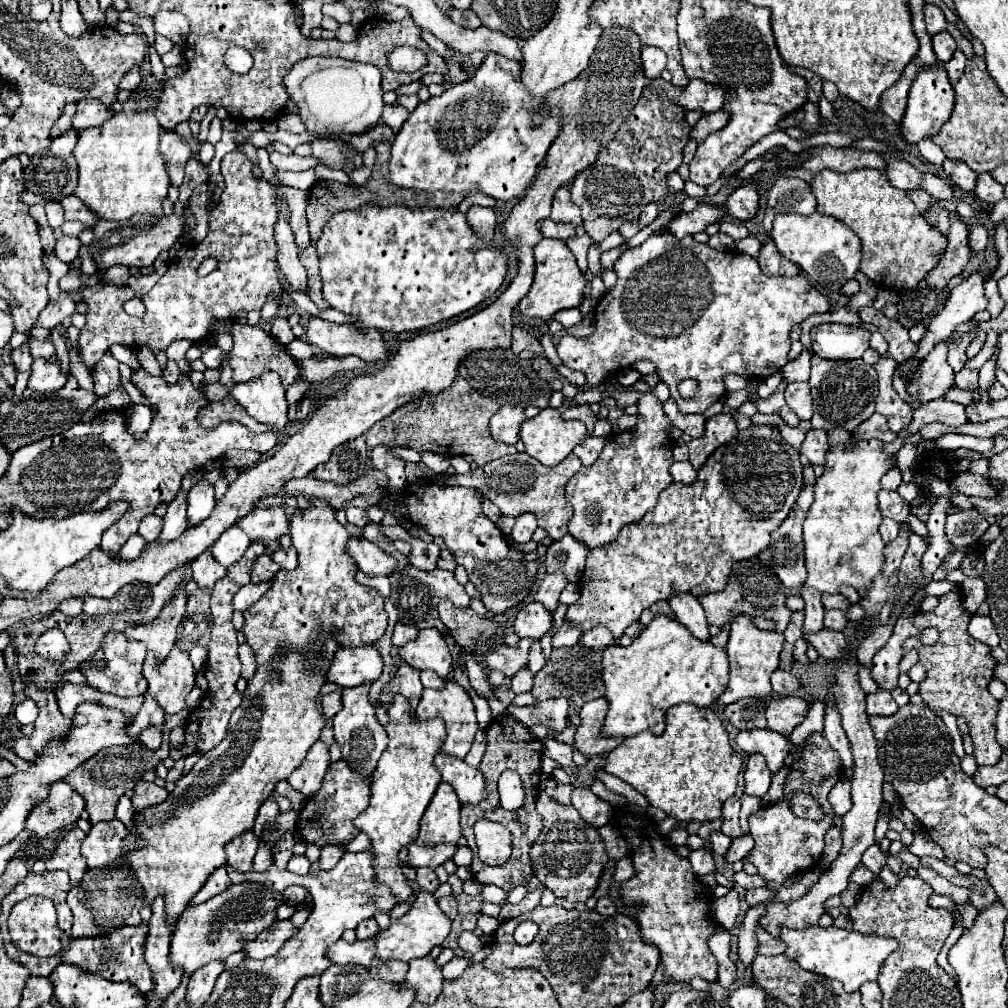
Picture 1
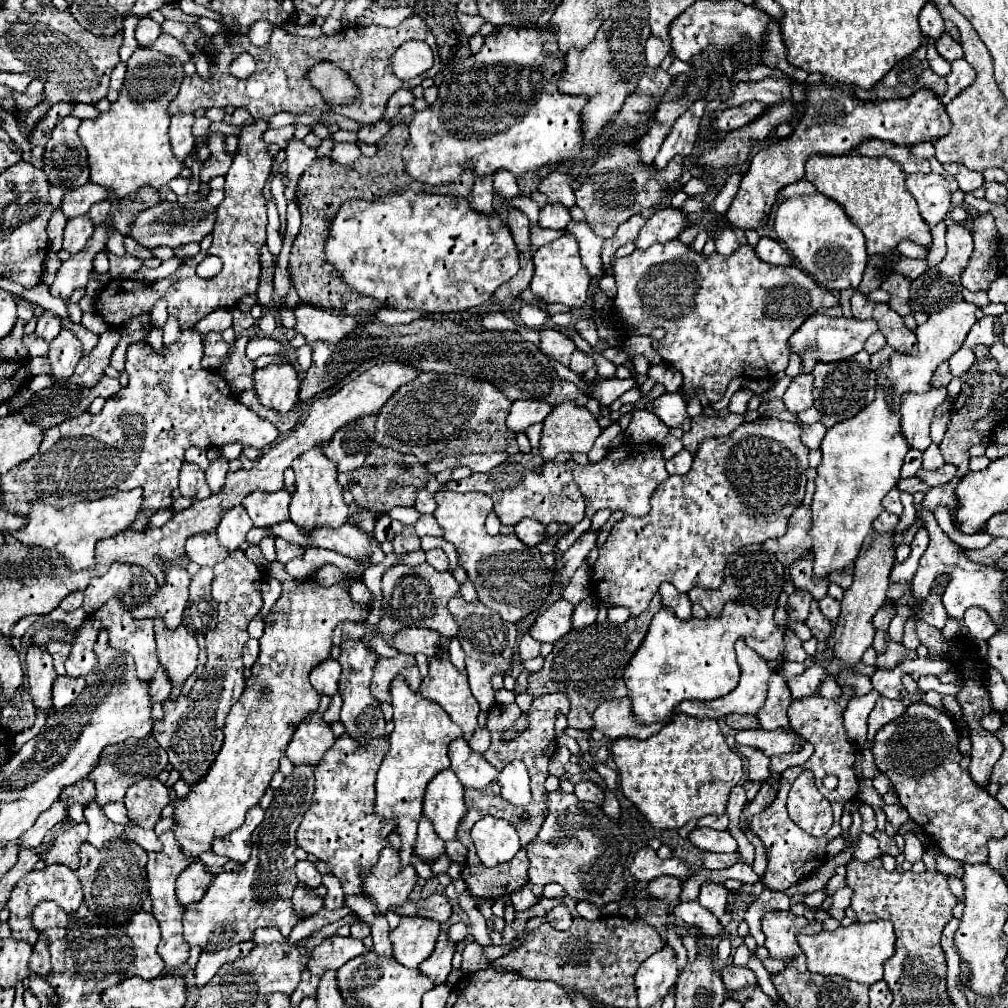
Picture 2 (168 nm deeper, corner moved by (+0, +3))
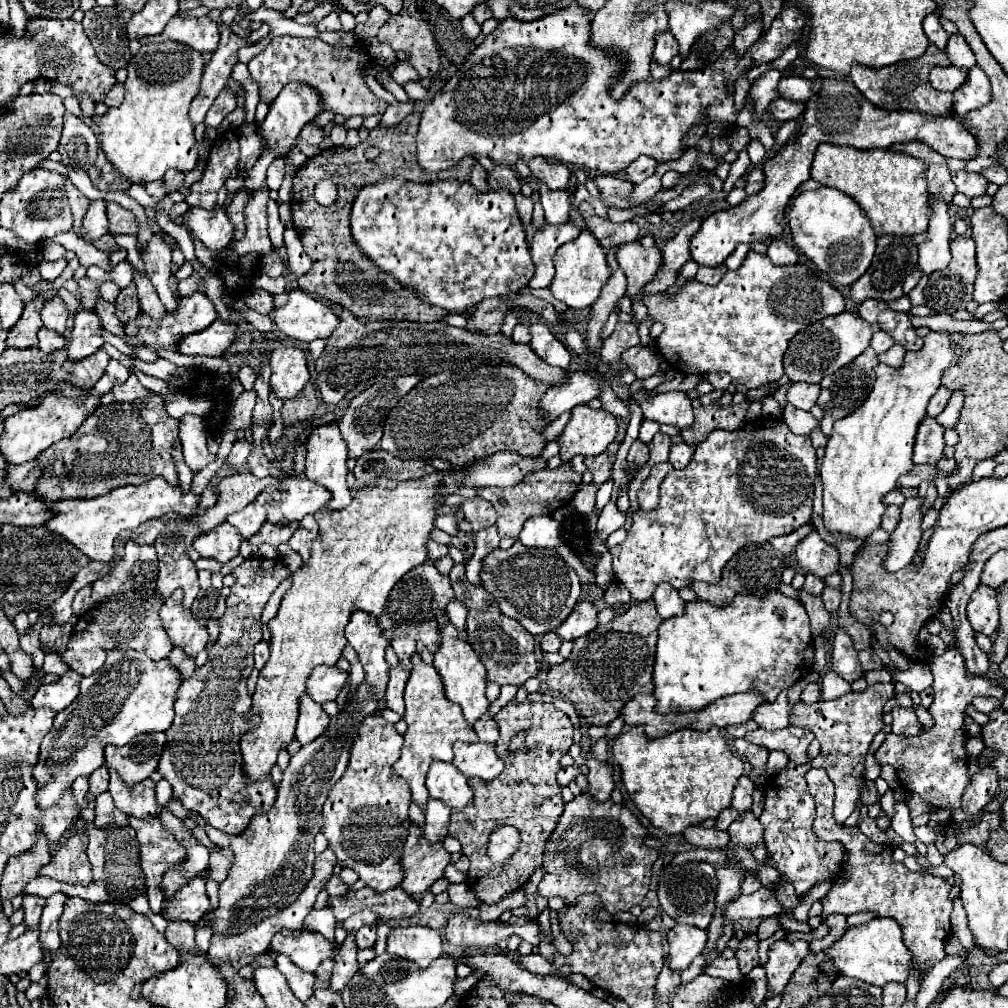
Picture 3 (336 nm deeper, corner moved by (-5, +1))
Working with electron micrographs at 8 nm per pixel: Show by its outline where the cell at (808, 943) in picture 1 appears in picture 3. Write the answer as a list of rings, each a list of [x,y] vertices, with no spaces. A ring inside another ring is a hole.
[[[874,918],[860,926],[850,926],[848,932],[826,950],[840,974],[858,978],[866,984],[884,986],[888,982],[906,982],[912,970],[912,952],[902,942],[902,928],[892,918]]]

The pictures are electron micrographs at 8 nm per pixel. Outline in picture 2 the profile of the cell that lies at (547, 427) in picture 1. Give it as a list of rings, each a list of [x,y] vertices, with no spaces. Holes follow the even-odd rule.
[[[563,402],[543,422],[539,456],[551,460],[559,452],[589,452],[599,434],[597,418],[587,408]]]

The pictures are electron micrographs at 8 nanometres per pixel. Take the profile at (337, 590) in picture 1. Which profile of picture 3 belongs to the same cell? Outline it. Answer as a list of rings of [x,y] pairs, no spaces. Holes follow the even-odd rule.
[[[328,424],[328,426],[316,426],[312,434],[308,436],[308,458],[306,458],[306,476],[308,480],[326,486],[332,492],[332,502],[326,504],[330,510],[340,510],[352,502],[350,490],[346,486],[346,458],[348,458],[348,446],[340,436],[338,424]]]

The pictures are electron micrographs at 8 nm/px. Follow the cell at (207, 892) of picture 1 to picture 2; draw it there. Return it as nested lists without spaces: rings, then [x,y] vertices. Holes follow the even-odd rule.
[[[203,862],[189,864],[177,878],[179,902],[183,906],[187,906],[187,904],[193,904],[195,900],[201,900],[203,892],[207,892],[213,878],[215,878],[215,874],[211,874]]]

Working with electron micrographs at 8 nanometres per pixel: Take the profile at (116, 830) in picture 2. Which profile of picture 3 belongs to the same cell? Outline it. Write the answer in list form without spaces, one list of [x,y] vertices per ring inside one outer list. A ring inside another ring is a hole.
[[[104,792],[96,798],[96,826],[108,826],[108,824],[128,824],[128,816],[120,812],[110,796],[110,792]]]

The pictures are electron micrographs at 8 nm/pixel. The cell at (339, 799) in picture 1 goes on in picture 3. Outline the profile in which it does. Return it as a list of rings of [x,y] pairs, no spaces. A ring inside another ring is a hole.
[[[380,714],[366,718],[352,746],[348,770],[330,790],[322,810],[324,824],[320,832],[336,852],[338,864],[352,868],[376,892],[396,888],[404,880],[402,850],[410,826],[408,806],[412,792],[408,782],[392,770],[392,764],[400,758],[400,748],[402,736],[394,724],[380,718]]]

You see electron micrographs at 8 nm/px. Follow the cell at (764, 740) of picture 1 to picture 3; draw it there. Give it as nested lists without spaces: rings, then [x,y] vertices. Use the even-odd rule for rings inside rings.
[[[786,726],[786,728],[774,730],[774,732],[758,728],[754,732],[748,732],[744,738],[752,744],[768,748],[770,752],[772,750],[784,752],[794,764],[806,764],[808,762],[806,748],[814,740],[814,734],[810,730],[804,730],[804,728]]]

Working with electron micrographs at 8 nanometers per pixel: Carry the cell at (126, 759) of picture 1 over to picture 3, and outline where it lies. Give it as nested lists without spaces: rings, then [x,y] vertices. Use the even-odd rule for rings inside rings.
[[[146,732],[134,738],[134,744],[106,746],[106,766],[116,768],[126,784],[142,782],[156,770],[164,742],[162,732]]]

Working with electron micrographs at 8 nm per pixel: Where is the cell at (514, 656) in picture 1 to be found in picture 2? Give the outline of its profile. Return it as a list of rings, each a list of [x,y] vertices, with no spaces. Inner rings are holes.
[[[523,634],[521,642],[519,642],[519,660],[529,660],[529,658],[537,658],[539,656],[539,648],[541,648],[541,642],[533,640],[529,634]]]

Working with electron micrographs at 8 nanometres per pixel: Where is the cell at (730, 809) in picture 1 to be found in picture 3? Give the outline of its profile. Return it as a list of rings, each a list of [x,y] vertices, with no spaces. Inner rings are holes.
[[[740,776],[736,786],[734,786],[734,794],[732,794],[732,806],[738,812],[744,812],[752,806],[752,792],[754,792],[754,782],[748,776]]]

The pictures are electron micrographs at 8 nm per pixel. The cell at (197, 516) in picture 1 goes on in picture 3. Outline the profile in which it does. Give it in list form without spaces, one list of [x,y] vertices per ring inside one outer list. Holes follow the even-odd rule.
[[[246,438],[236,440],[236,442],[234,442],[234,448],[232,448],[230,456],[228,456],[228,464],[230,464],[230,466],[242,466],[242,464],[246,462],[248,454],[250,454],[250,444],[248,444],[248,440],[246,440]]]

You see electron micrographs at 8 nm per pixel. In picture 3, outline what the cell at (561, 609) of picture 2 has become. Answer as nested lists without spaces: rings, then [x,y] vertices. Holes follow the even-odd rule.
[[[582,600],[574,606],[572,614],[562,622],[562,626],[556,630],[556,634],[562,640],[576,640],[580,636],[586,636],[588,632],[596,630],[598,626],[598,608],[588,602]]]

